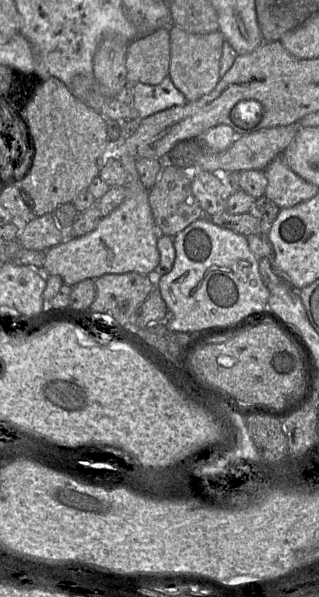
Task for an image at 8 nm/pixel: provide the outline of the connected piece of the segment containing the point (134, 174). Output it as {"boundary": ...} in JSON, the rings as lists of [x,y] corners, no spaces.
{"boundary":[[[118,153],[126,173],[125,198],[109,215],[102,217],[96,228],[80,237],[67,237],[45,252],[42,272],[45,276],[58,275],[68,286],[105,274],[136,272],[152,276],[160,261],[157,230],[149,204],[149,190],[143,185],[136,169],[137,159],[128,153]]]}

